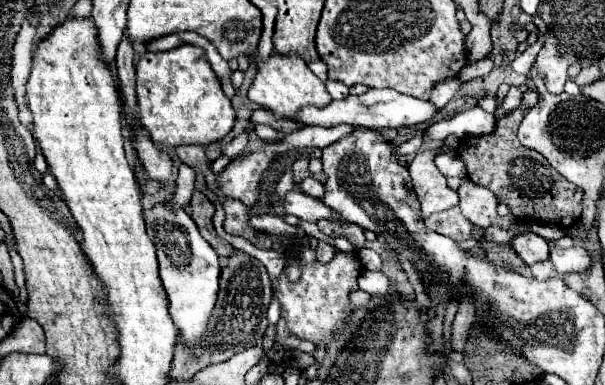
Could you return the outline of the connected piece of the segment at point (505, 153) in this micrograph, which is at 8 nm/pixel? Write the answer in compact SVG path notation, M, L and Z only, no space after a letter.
M526 90L518 110L500 118L496 122L496 130L488 136L462 138L458 154L466 164L468 178L478 186L490 188L496 194L498 202L510 206L516 220L570 228L580 220L582 214L582 188L574 186L564 176L560 176L560 172L556 172L542 154L522 146L516 138L516 130L526 110L530 110L536 104L538 104L538 92Z

